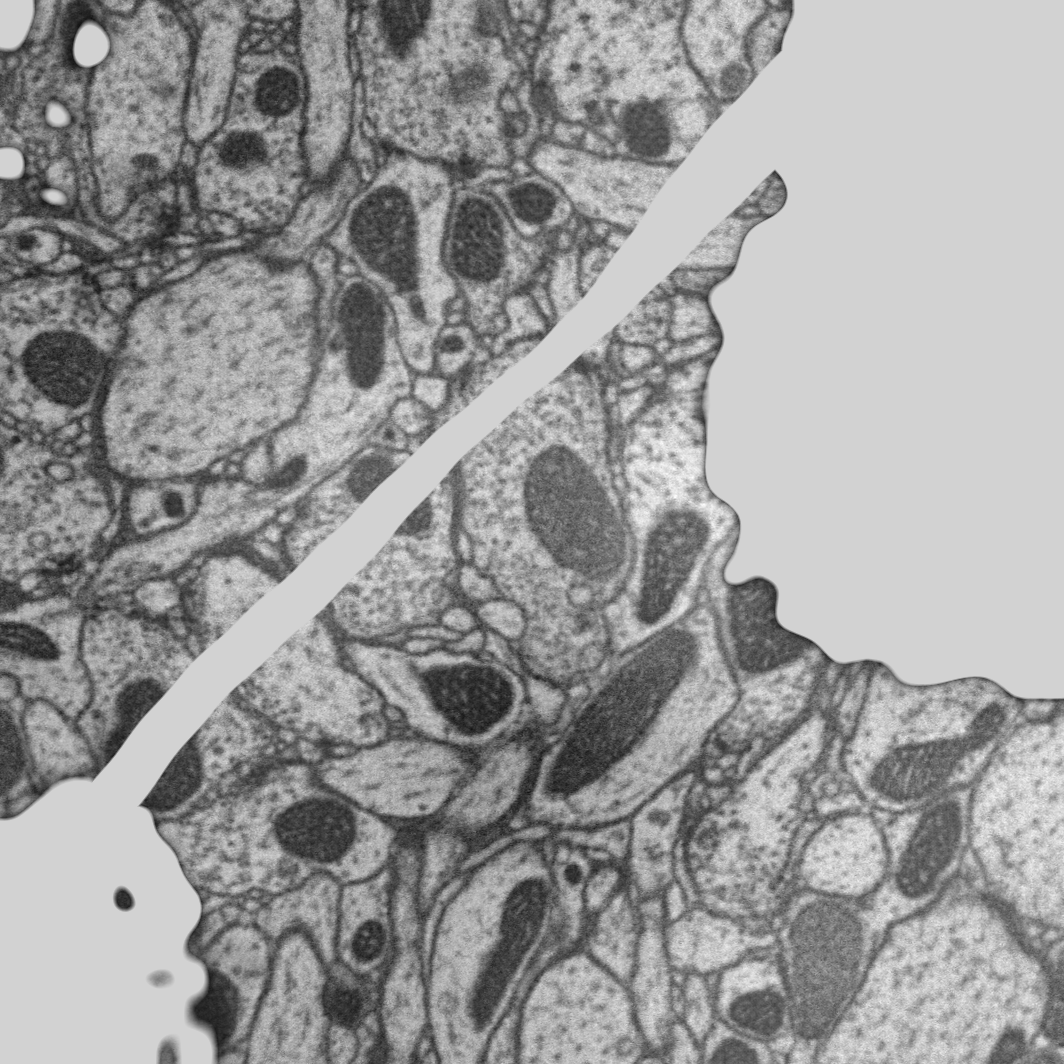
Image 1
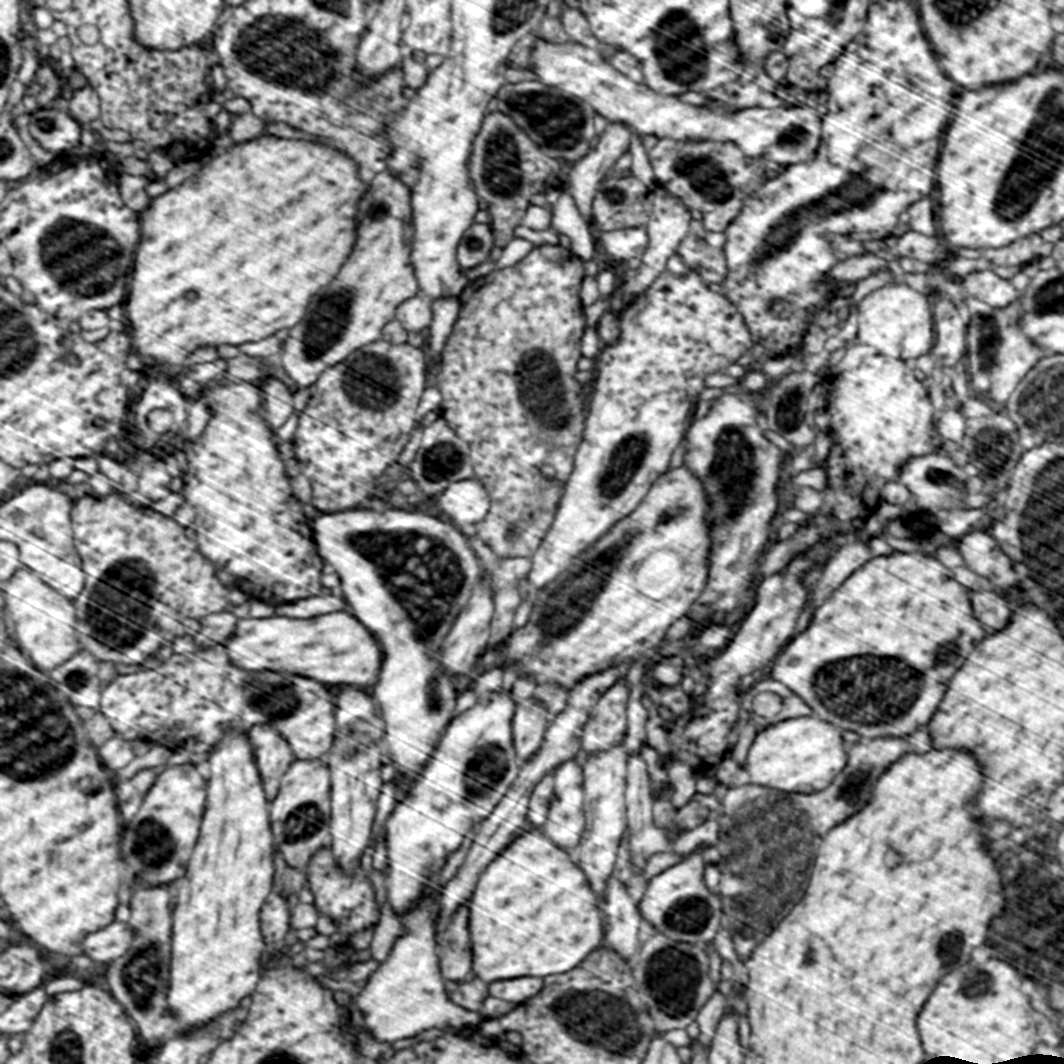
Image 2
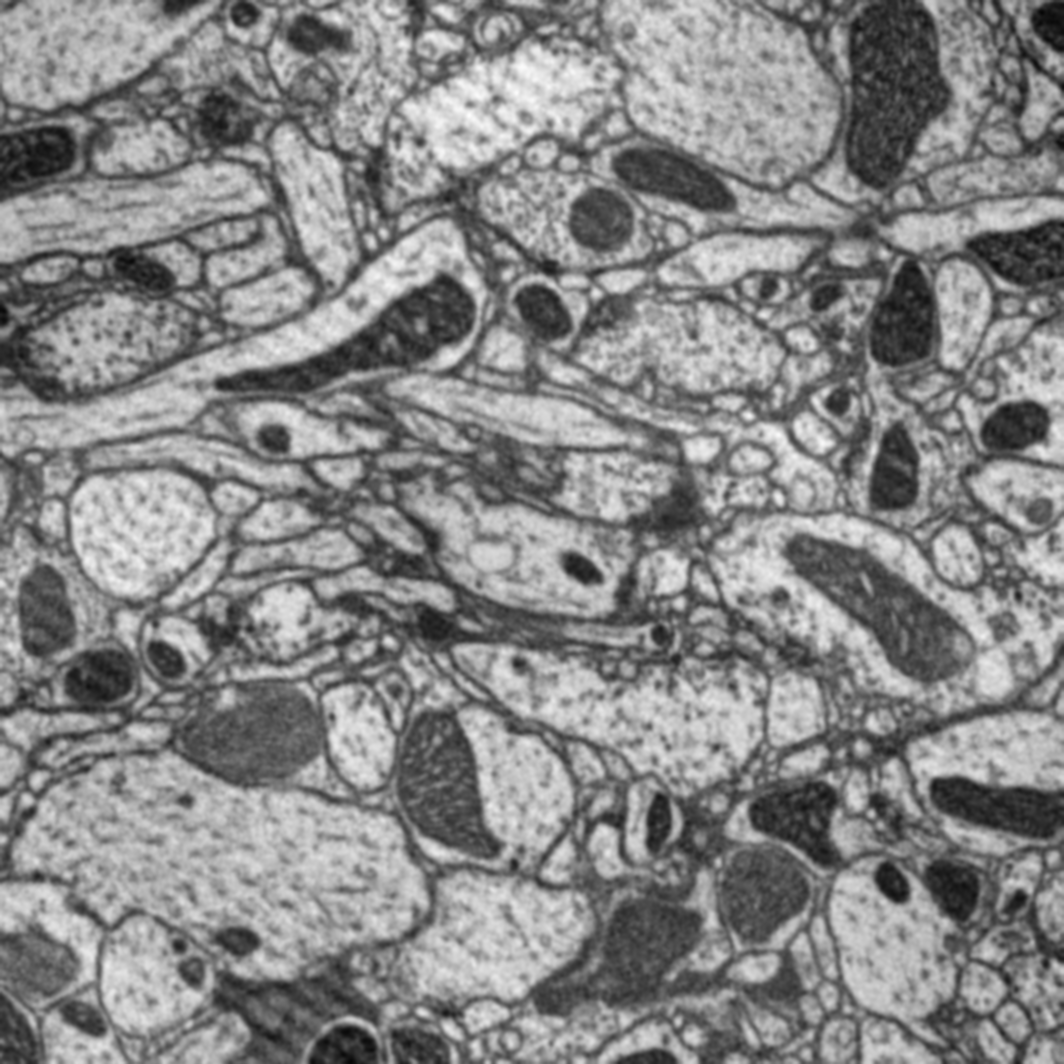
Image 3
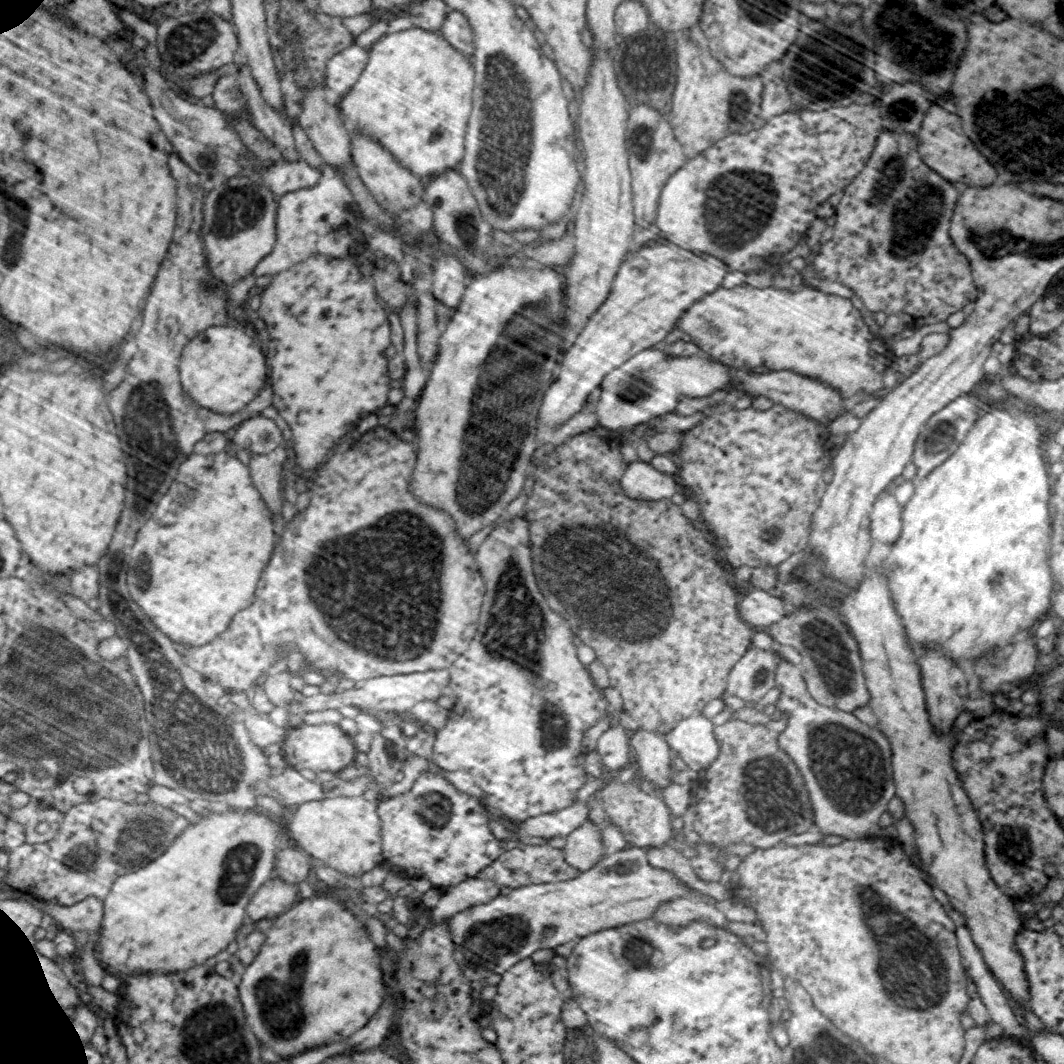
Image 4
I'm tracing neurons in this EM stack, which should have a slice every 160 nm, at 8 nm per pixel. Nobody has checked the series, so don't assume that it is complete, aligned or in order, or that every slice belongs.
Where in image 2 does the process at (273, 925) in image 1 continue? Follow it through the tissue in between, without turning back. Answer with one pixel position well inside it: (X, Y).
(274, 757)

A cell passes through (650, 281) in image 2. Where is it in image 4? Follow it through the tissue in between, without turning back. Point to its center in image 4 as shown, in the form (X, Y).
(584, 847)

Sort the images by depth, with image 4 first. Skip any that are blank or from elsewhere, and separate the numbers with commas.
4, 1, 2, 3

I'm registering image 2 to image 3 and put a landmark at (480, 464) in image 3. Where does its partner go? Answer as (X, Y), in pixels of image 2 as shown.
(574, 565)

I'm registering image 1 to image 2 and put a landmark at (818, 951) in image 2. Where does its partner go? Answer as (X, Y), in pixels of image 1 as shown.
(887, 1047)

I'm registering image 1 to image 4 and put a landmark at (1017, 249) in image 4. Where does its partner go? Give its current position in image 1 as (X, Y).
(33, 644)

